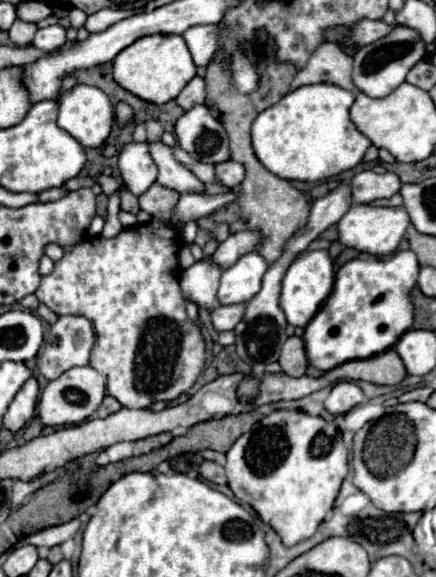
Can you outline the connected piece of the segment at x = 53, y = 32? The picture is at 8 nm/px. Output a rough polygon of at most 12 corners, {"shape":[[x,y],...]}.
{"shape":[[60,25],[38,29],[34,47],[48,53],[66,43]]}

